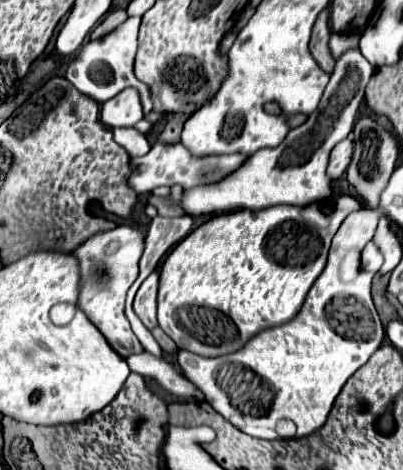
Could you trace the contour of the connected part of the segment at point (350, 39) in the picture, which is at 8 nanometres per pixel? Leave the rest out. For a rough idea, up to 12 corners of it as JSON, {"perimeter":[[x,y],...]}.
{"perimeter":[[332,33],[330,49],[338,59],[346,49],[356,47],[356,33]]}

